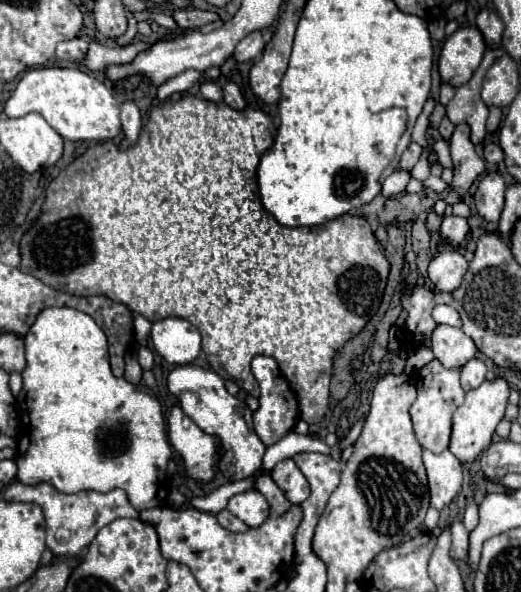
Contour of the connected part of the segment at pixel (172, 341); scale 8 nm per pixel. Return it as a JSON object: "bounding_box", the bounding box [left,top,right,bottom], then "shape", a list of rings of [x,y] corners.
{"bounding_box":[152,317,200,365],"shape":[[[166,317],[152,323],[154,349],[174,365],[188,365],[200,353],[200,331],[180,317]]]}

